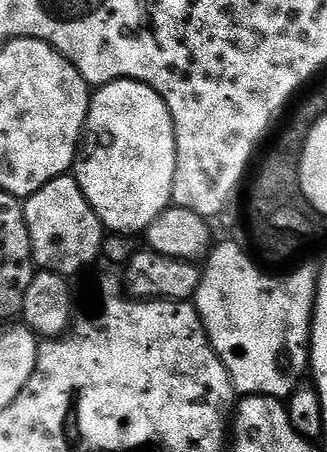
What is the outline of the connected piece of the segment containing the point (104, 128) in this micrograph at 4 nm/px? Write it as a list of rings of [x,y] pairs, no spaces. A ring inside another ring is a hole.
[[[116,79],[114,83],[104,83],[92,92],[89,101],[89,115],[85,118],[85,134],[79,148],[79,154],[75,160],[75,178],[79,189],[83,189],[83,197],[91,205],[91,209],[101,219],[102,228],[118,235],[133,235],[141,231],[148,232],[149,226],[156,221],[164,211],[173,203],[173,186],[175,185],[175,173],[177,172],[177,138],[175,137],[175,125],[163,97],[155,93],[147,84],[134,79]]]

